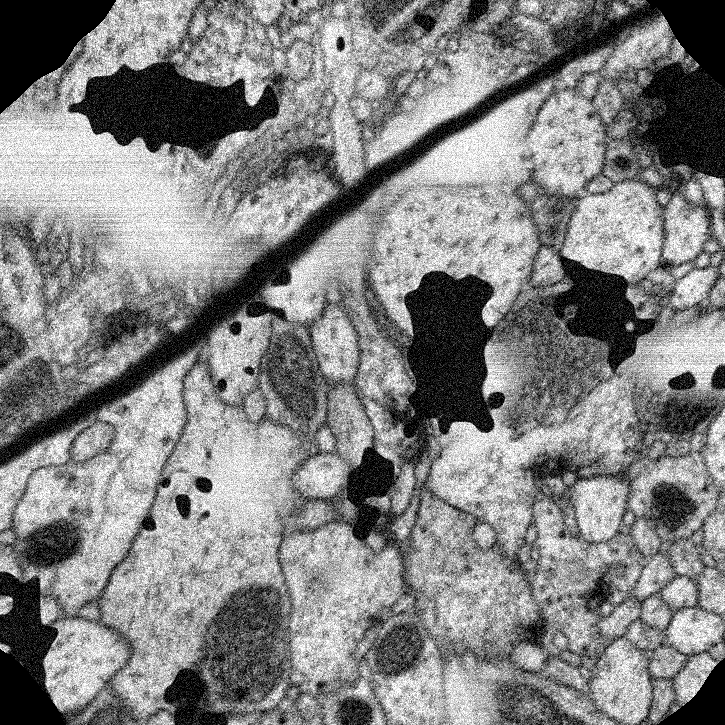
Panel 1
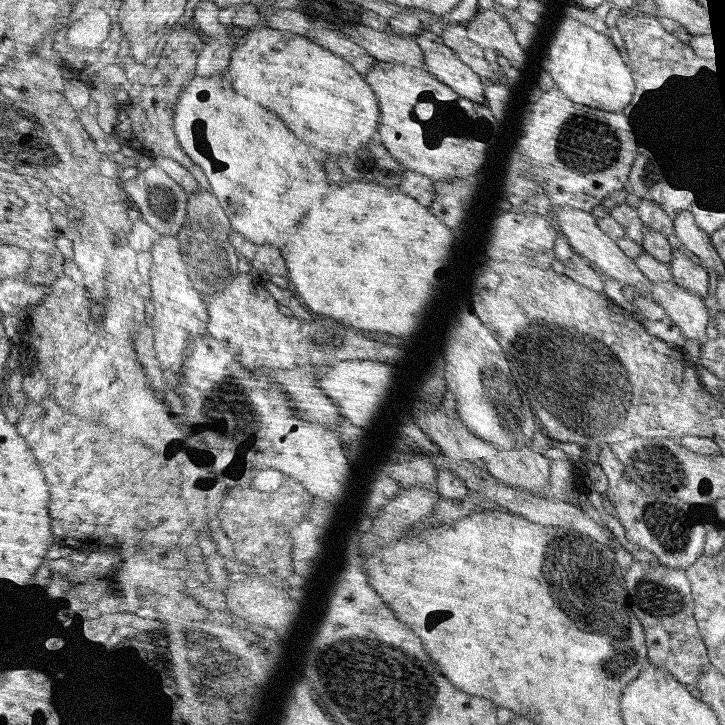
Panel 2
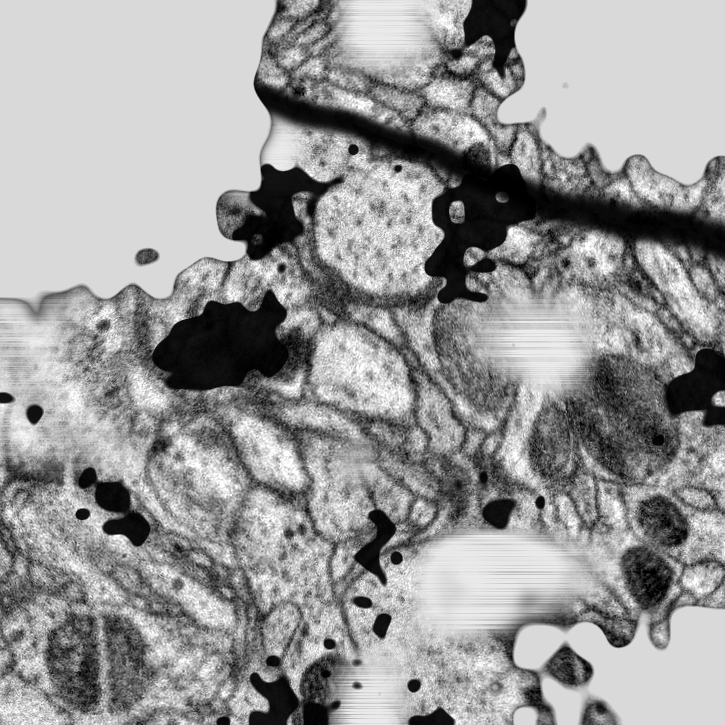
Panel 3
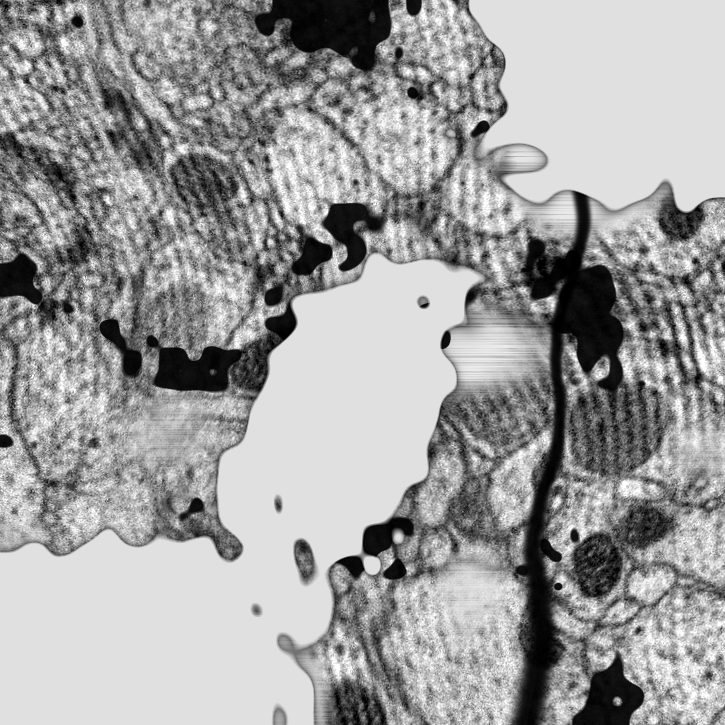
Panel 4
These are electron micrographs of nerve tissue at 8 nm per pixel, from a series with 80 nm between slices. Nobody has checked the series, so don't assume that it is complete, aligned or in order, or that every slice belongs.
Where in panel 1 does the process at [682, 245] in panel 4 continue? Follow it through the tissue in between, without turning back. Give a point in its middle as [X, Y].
[674, 498]

